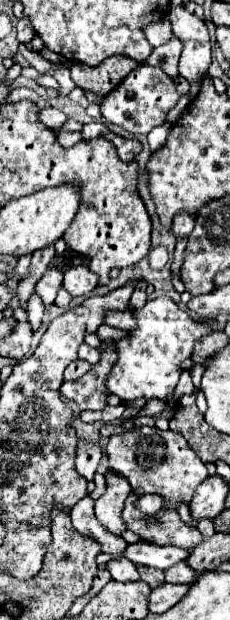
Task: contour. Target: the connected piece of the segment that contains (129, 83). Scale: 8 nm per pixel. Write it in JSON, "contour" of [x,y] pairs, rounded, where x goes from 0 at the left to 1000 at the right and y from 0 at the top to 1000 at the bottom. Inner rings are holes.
{"contour":[[[609,103],[487,148],[470,148],[443,158],[435,177],[452,194],[504,203],[530,203],[557,213],[643,216],[670,203],[696,203],[722,197],[730,181],[765,171],[774,161],[783,161],[783,152],[765,148],[757,129],[704,110]]]}

